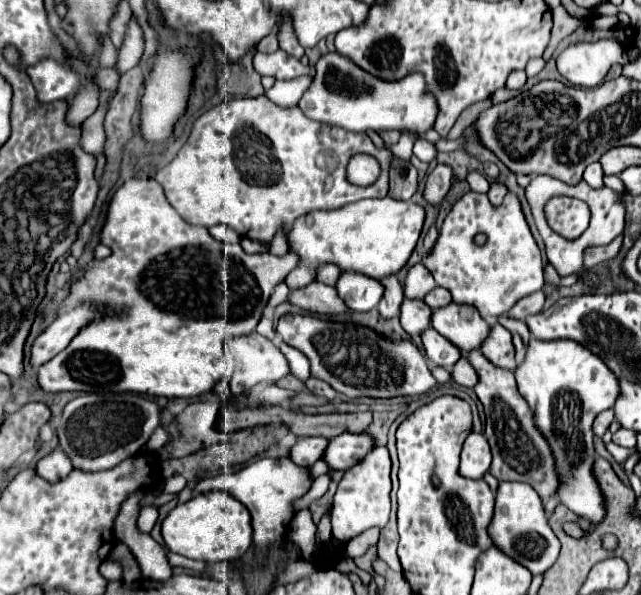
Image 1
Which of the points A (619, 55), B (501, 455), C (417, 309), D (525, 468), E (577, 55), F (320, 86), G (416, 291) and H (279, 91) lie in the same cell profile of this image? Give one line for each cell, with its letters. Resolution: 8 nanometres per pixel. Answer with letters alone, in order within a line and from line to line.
A E
B D
C
F
G
H

